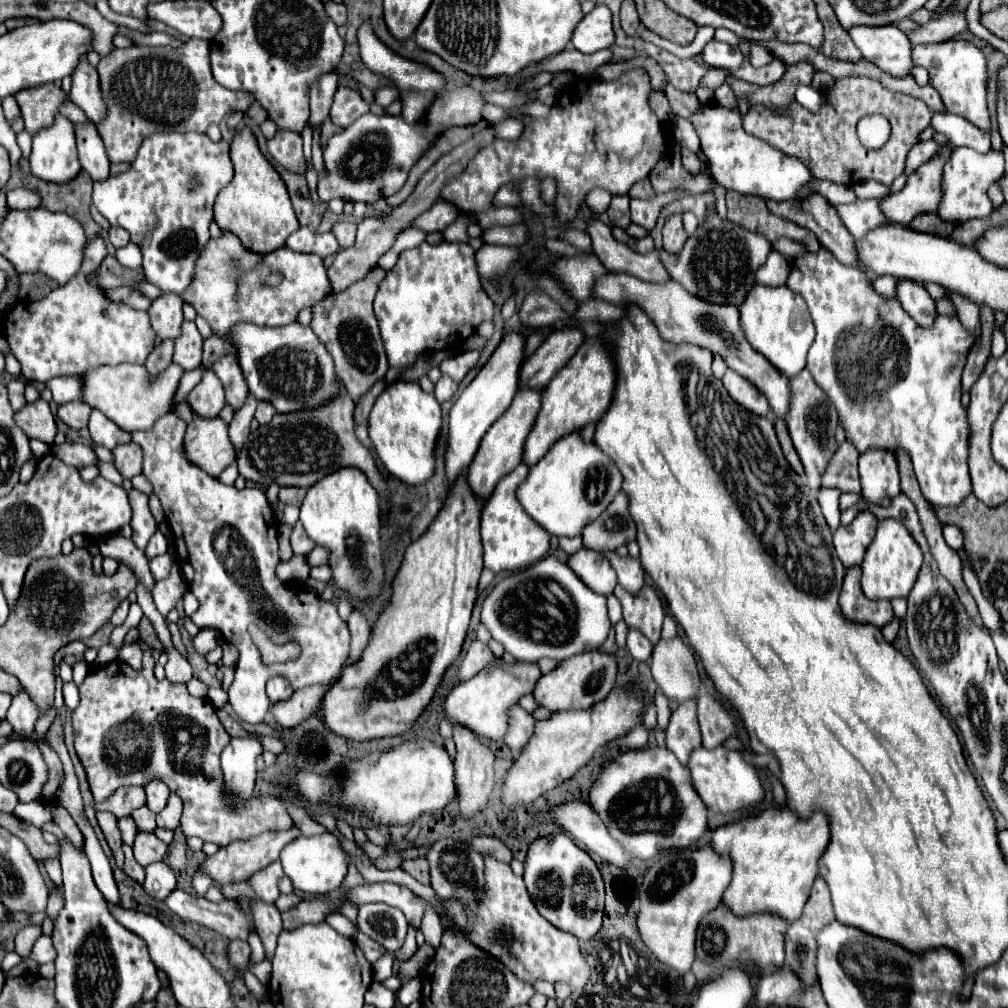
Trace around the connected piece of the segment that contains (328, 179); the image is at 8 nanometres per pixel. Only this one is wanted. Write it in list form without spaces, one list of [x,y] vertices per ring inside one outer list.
[[[454,87],[430,103],[424,119],[408,125],[402,117],[366,113],[350,127],[334,133],[324,147],[324,175],[318,177],[318,195],[322,201],[344,199],[352,203],[376,203],[398,193],[408,179],[412,165],[428,151],[432,139],[458,123],[470,125],[480,121],[484,101],[472,87]]]

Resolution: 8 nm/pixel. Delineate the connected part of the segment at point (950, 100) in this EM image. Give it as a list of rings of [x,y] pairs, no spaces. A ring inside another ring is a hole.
[[[944,41],[942,45],[916,45],[912,49],[914,65],[926,67],[930,73],[930,85],[940,93],[948,113],[956,113],[976,125],[982,131],[990,131],[990,113],[986,99],[988,69],[982,51],[970,41]]]

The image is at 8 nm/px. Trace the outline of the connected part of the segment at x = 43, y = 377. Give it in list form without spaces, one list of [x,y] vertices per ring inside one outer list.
[[[102,237],[86,241],[82,267],[66,285],[58,287],[42,301],[18,303],[6,313],[4,335],[26,379],[46,383],[52,377],[80,375],[84,369],[96,365],[144,365],[154,351],[156,333],[150,327],[148,313],[110,301],[106,289],[92,279],[106,255],[108,251]]]

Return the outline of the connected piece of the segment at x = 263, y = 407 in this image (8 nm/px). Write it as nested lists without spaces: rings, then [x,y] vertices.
[[[260,401],[258,403],[258,409],[256,409],[256,421],[260,423],[260,425],[266,425],[268,421],[272,421],[272,417],[274,417],[274,409],[272,409],[272,405],[268,405],[266,401]]]

